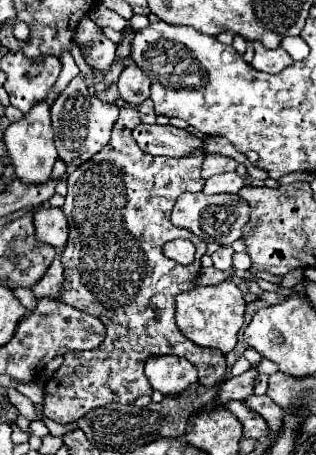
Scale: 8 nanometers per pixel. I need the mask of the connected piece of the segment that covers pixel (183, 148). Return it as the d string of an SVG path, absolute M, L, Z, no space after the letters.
M137 125L133 129L133 139L137 145L151 153L151 155L167 155L167 157L179 157L187 155L189 151L203 149L201 139L193 137L185 129L177 129L171 125Z

